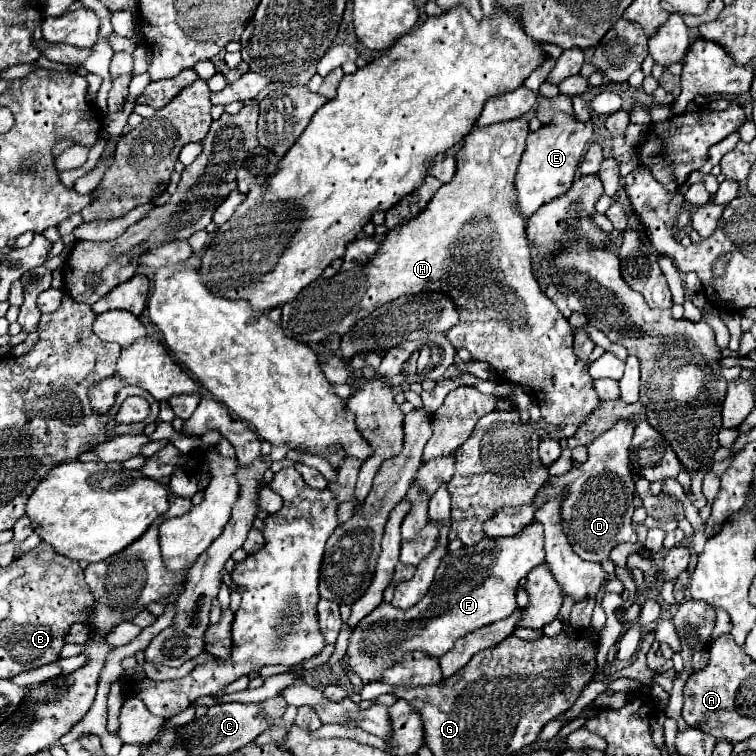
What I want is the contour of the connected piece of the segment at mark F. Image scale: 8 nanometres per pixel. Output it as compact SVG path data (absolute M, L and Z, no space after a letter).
M536 520L532 526L528 526L518 536L494 538L494 540L484 538L474 546L462 546L456 552L448 552L436 570L436 576L434 576L434 582L428 594L420 602L416 602L408 610L400 610L392 606L390 602L380 602L380 606L376 606L366 618L358 622L358 626L352 630L352 636L350 636L350 644L346 652L346 658L348 658L346 666L354 674L358 674L364 684L370 684L370 682L378 682L388 666L402 662L404 654L412 650L420 650L432 658L442 658L448 650L452 650L458 638L514 614L516 588L518 588L520 578L524 578L534 566L542 562L544 562L544 530L542 530L542 524Z

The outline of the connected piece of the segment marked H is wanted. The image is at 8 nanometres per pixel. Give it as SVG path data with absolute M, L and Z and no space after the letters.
M518 118L518 120L508 120L508 122L498 122L498 124L490 124L486 128L474 128L466 138L464 138L464 146L456 152L456 174L452 178L452 182L444 184L436 194L434 198L430 200L428 208L416 218L416 222L406 222L402 226L396 226L394 230L388 232L386 240L380 244L380 250L378 254L374 256L374 260L364 266L364 268L358 268L358 270L350 270L350 272L338 272L336 276L324 280L324 278L318 278L316 282L308 284L292 302L284 304L282 306L282 328L288 336L292 336L294 340L298 342L306 342L306 344L316 344L316 342L322 342L324 338L328 338L332 332L336 334L346 334L346 330L350 326L356 324L356 320L368 316L372 310L376 310L378 306L386 304L386 302L392 302L396 300L398 296L402 294L416 294L420 290L442 290L446 294L450 294L458 306L458 312L460 312L460 324L454 326L452 330L446 332L446 338L450 340L450 344L454 346L454 350L460 350L460 348L466 348L474 360L478 362L488 362L492 364L492 368L496 370L498 378L504 380L504 382L510 382L510 384L520 384L520 386L526 386L534 392L536 400L538 400L538 406L540 406L540 414L546 422L552 422L552 424L576 424L580 426L586 416L598 406L598 396L594 392L594 386L592 386L592 378L588 374L588 366L582 364L574 352L572 352L572 330L570 330L570 324L568 320L556 310L556 306L550 302L550 298L540 290L534 274L532 274L532 266L530 266L530 248L528 248L528 242L526 242L526 234L524 234L524 220L520 218L520 214L514 210L512 202L516 200L516 192L514 192L514 174L516 174L516 168L518 168L518 162L522 158L522 152L524 152L524 144L526 144L526 136L528 136L528 120L526 118Z

